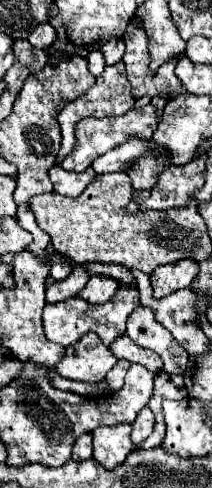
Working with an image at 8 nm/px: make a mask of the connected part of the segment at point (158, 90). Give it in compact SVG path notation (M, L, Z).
M132 19L126 33L122 35L122 41L126 45L126 53L124 53L124 65L126 65L126 75L128 75L128 81L130 81L130 87L132 87L132 95L134 99L140 99L140 97L162 97L162 99L172 99L172 97L180 97L186 93L186 89L182 87L180 79L174 75L174 69L176 69L176 63L180 61L180 55L176 59L170 59L164 67L160 67L156 73L150 71L150 51L148 51L148 35L144 33L144 27L140 25L140 21Z

